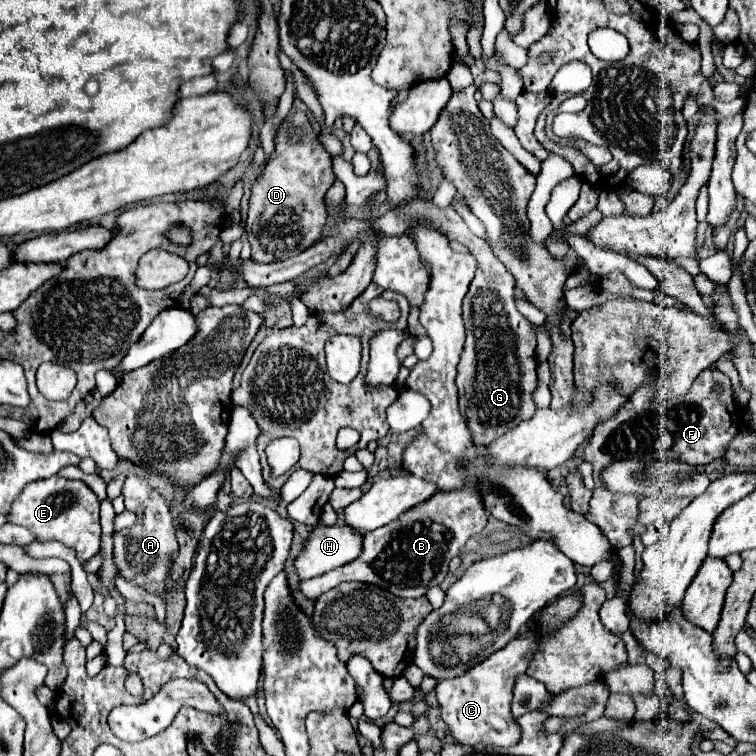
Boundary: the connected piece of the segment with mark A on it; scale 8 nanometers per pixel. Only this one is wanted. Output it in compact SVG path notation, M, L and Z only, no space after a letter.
M128 476L122 486L122 496L124 496L124 506L126 510L136 514L136 524L114 532L114 564L118 568L118 574L136 586L142 588L156 588L164 584L170 568L168 560L172 560L172 552L178 552L178 542L174 536L174 526L172 526L172 516L168 512L168 506L164 498L152 490L146 480L138 476Z

